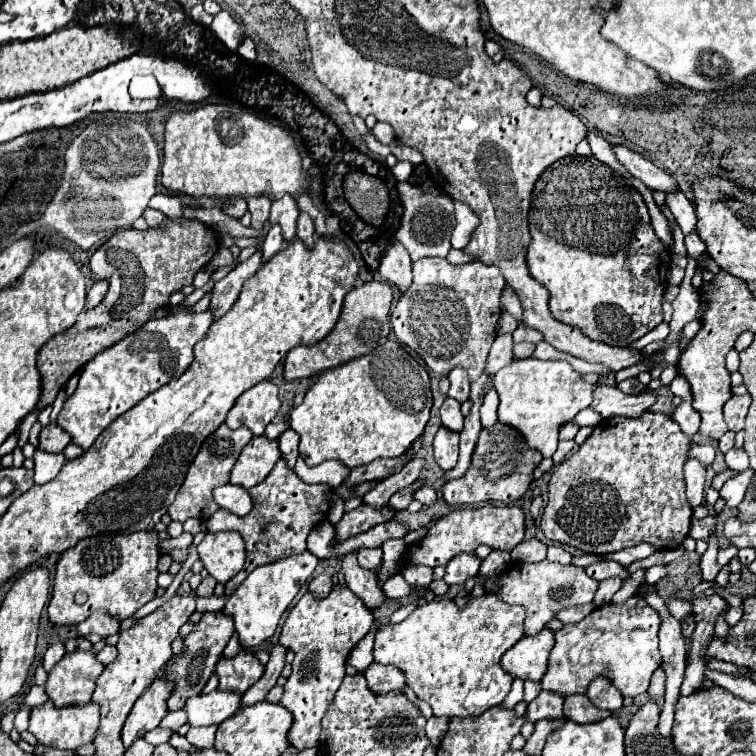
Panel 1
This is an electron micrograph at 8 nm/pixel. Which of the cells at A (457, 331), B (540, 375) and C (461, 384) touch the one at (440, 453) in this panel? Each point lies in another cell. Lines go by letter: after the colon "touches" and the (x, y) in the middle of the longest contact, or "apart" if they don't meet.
A: touches (458, 454)
B: apart
C: apart

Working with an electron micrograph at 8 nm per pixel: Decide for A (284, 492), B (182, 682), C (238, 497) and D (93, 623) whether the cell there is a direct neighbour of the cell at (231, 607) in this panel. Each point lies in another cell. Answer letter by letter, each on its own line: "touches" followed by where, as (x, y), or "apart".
A: touches (264, 565)
B: touches (232, 618)
C: apart
D: apart

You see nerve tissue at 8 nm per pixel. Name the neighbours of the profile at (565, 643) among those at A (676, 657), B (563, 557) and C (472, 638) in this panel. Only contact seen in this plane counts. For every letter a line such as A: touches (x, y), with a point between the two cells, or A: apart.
A: touches (659, 626)
B: apart
C: apart

